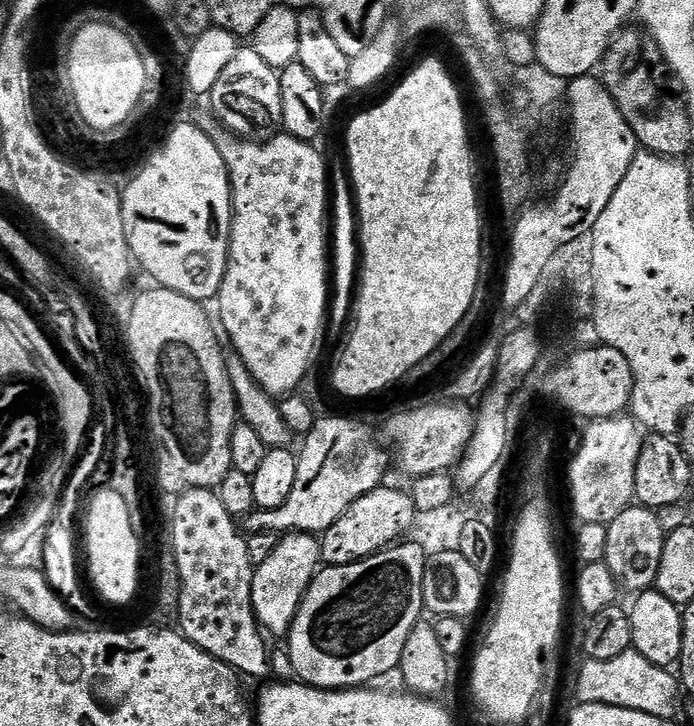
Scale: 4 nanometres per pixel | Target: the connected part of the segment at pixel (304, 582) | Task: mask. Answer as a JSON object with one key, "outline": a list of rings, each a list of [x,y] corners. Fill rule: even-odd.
{"outline":[[[289,532],[280,536],[274,554],[266,562],[255,565],[252,574],[252,609],[256,622],[269,637],[287,637],[292,620],[298,614],[306,590],[321,567],[320,542],[310,532]]]}

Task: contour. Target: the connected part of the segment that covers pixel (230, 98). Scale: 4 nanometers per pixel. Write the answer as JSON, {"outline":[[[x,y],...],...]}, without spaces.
{"outline":[[[250,46],[237,47],[234,59],[222,70],[210,93],[211,115],[228,131],[243,140],[272,140],[282,132],[282,102],[285,85],[280,84],[281,73]]]}

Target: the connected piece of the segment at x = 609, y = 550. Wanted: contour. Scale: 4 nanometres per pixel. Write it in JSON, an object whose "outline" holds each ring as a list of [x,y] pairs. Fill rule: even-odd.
{"outline":[[[629,506],[606,527],[606,554],[602,563],[614,573],[621,589],[629,588],[632,594],[649,591],[658,578],[658,562],[662,558],[666,535],[659,511],[643,506]]]}

